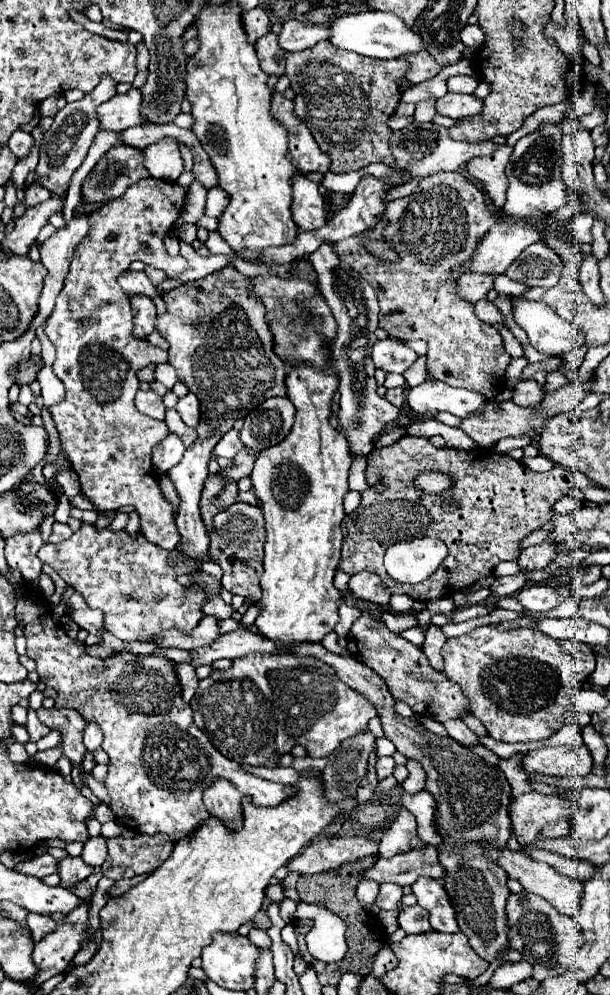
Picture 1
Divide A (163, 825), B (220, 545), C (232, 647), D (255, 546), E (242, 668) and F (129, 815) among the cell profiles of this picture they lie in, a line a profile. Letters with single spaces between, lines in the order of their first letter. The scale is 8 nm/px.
A F
B D
C
E

